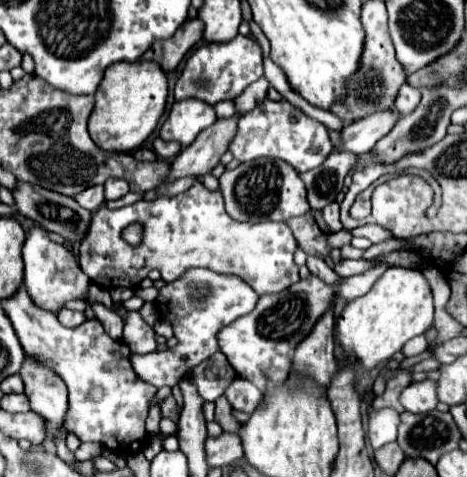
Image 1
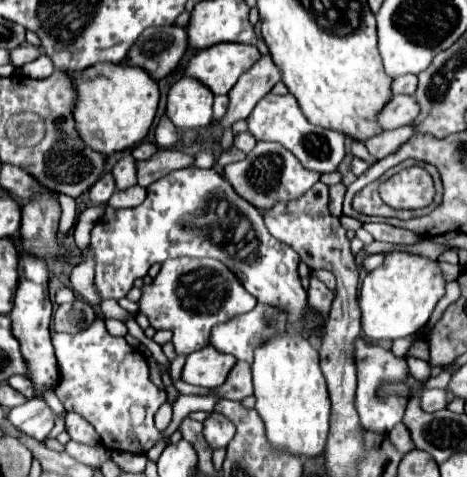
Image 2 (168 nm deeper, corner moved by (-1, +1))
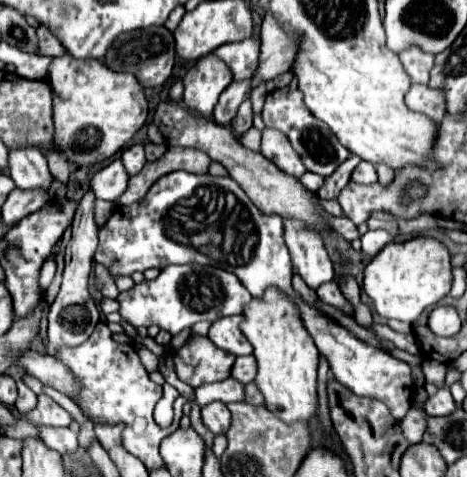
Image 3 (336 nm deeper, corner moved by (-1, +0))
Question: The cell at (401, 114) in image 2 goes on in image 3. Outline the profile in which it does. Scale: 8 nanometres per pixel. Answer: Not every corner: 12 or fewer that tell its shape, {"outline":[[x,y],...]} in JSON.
{"outline":[[411,85],[409,109],[437,123],[445,117],[445,93],[429,85]]}

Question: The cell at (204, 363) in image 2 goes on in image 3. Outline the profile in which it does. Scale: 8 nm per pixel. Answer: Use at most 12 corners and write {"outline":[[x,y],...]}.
{"outline":[[191,335],[171,353],[177,377],[195,389],[227,379],[235,357]]}

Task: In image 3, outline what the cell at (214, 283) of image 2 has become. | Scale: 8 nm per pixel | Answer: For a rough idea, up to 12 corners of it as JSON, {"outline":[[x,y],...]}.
{"outline":[[169,265],[117,295],[119,315],[171,335],[251,299],[219,267]]}

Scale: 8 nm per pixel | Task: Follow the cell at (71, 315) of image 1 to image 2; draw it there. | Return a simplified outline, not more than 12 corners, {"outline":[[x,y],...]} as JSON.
{"outline":[[85,300],[57,306],[57,332],[81,332],[95,320]]}

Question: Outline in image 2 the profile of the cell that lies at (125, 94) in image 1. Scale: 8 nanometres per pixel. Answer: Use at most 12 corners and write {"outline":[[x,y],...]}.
{"outline":[[137,66],[75,76],[77,132],[109,156],[149,132],[157,82]]}

